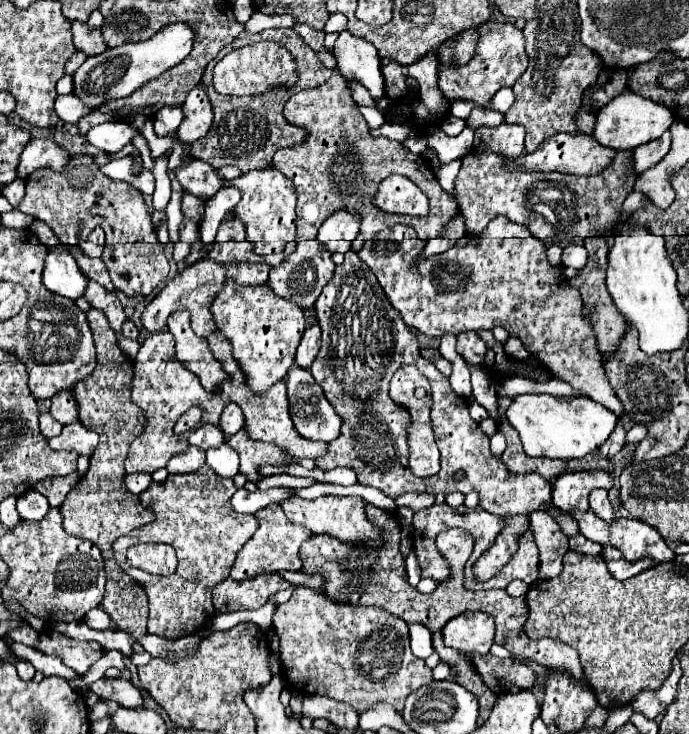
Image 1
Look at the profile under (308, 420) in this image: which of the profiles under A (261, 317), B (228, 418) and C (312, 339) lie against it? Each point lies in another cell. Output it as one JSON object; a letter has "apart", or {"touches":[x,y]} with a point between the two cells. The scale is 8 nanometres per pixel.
{"A":{"touches":[287,371]},"B":"apart","C":{"touches":[300,367]}}

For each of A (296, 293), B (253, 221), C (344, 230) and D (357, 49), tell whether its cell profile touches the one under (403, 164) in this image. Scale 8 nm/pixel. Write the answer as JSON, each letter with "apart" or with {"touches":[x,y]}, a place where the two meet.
{"A":{"touches":[306,239]},"B":{"touches":[295,193]},"C":{"touches":[339,210]},"D":{"touches":[342,75]}}

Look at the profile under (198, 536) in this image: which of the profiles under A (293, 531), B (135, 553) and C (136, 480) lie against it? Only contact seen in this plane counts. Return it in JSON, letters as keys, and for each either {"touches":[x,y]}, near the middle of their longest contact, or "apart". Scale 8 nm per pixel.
{"A":{"touches":[244,543]},"B":{"touches":[148,571]},"C":{"touches":[145,490]}}

